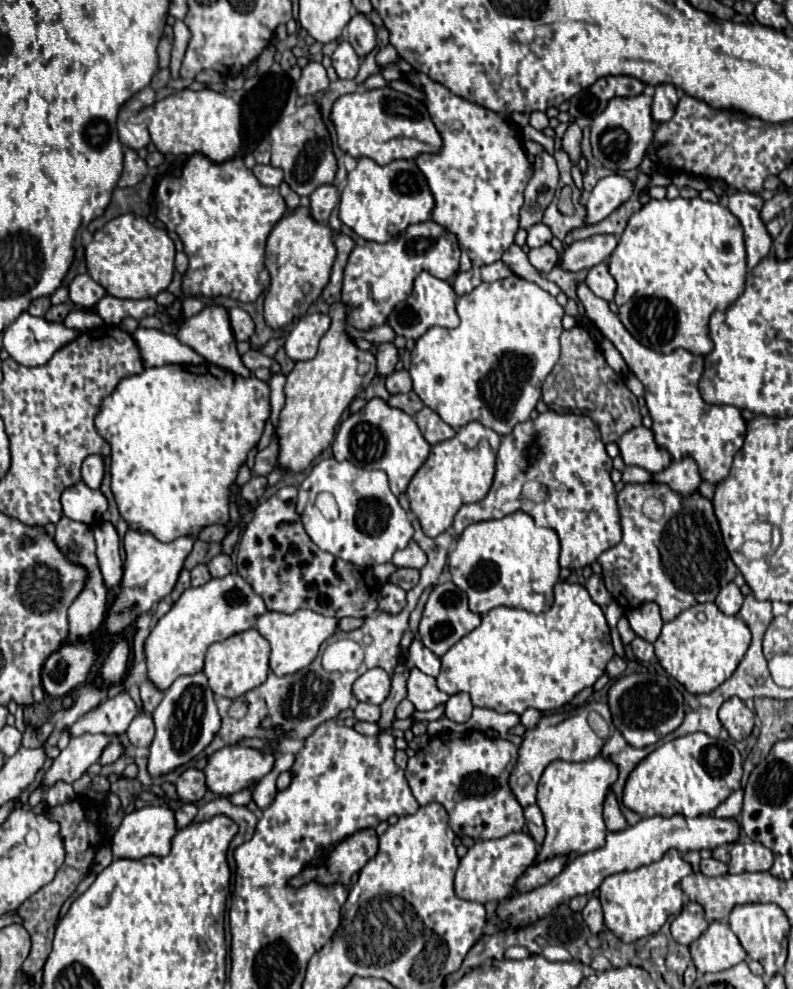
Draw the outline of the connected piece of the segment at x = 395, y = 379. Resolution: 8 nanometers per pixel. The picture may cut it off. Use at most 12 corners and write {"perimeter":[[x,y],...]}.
{"perimeter":[[406,370],[392,372],[386,378],[390,394],[408,394],[412,380]]}

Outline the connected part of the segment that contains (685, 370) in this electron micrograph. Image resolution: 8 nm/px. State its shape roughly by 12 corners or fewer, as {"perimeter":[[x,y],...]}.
{"perimeter":[[580,282],[586,316],[644,384],[658,448],[720,484],[746,438],[698,392],[704,356],[642,346]]}

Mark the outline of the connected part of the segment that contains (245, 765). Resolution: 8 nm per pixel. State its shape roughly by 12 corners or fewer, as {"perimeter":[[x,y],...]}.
{"perimeter":[[236,744],[204,768],[214,794],[254,788],[272,768],[272,752]]}

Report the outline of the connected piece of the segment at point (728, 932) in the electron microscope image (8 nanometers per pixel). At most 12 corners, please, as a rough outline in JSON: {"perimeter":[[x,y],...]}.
{"perimeter":[[712,922],[690,944],[698,972],[722,972],[746,960],[736,934]]}

